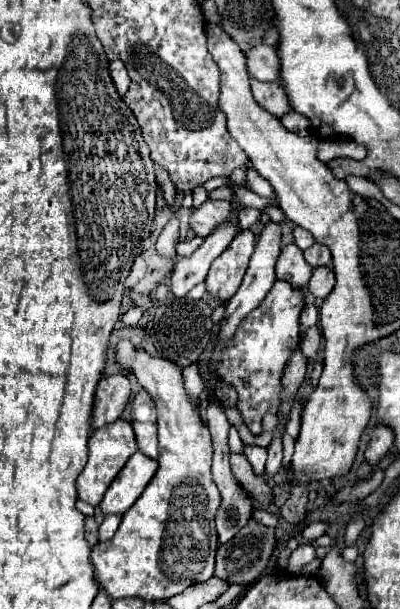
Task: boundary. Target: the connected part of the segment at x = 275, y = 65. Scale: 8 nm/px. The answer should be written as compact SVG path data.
M255 46L249 50L247 56L247 70L251 78L263 80L263 82L279 82L281 80L281 60L277 56L275 46Z

